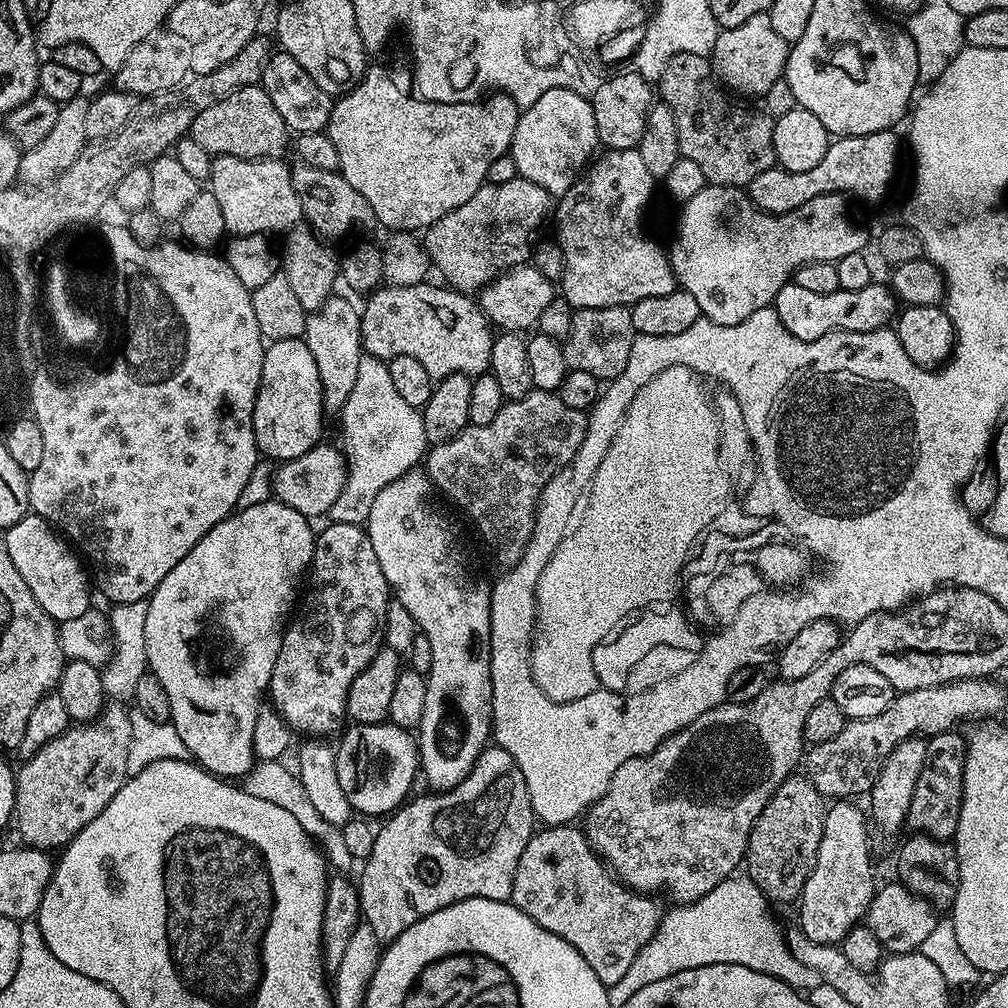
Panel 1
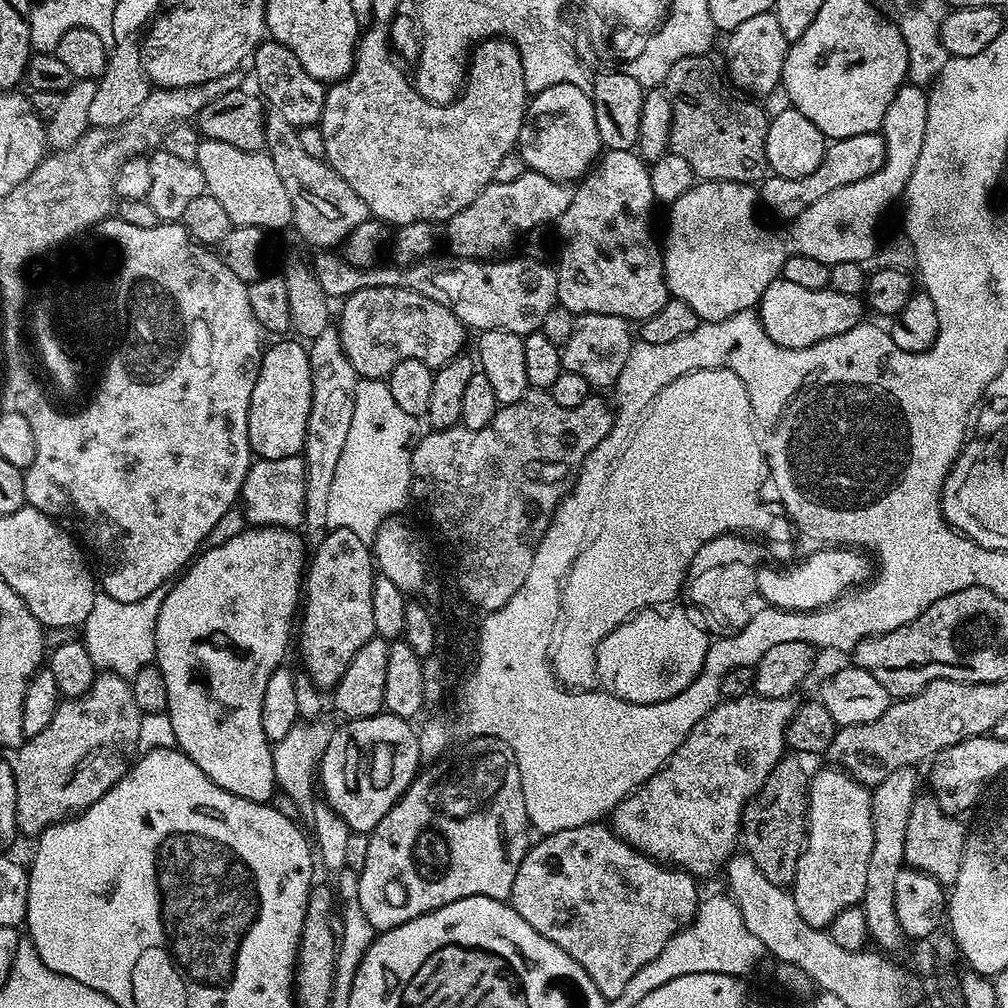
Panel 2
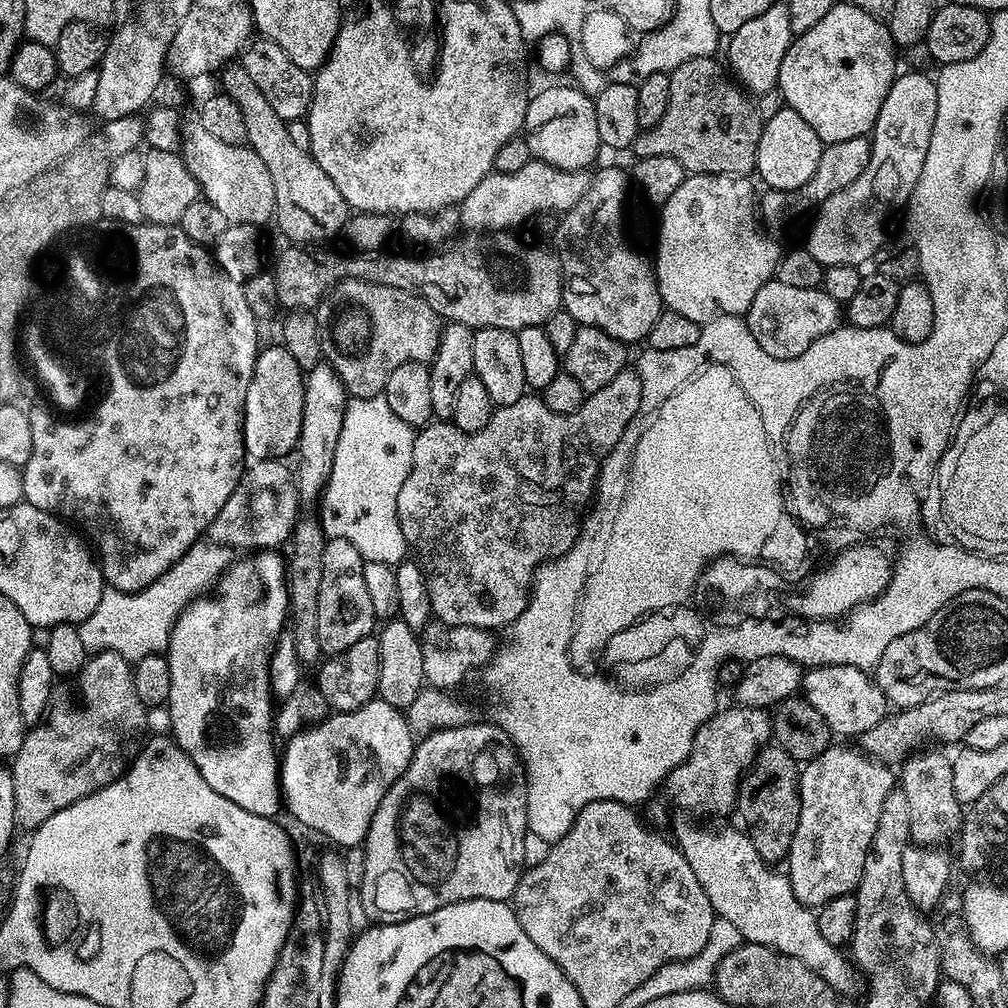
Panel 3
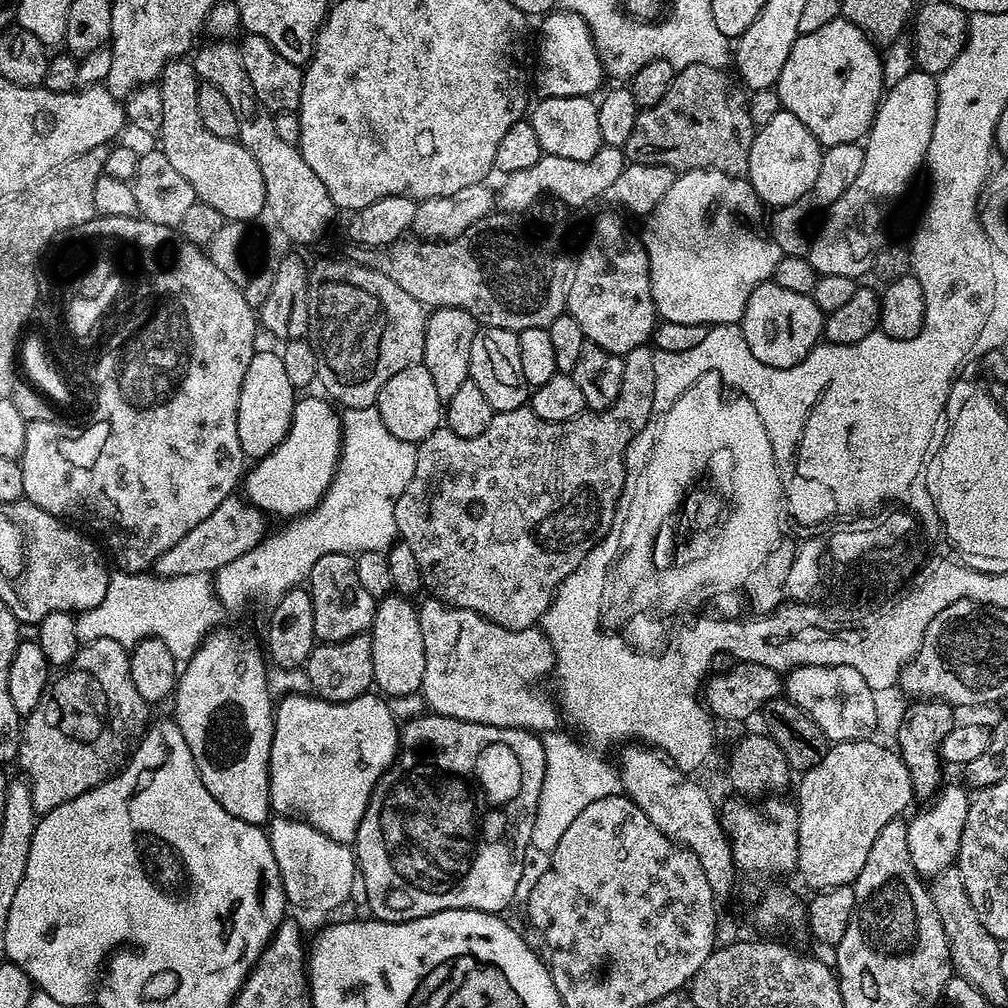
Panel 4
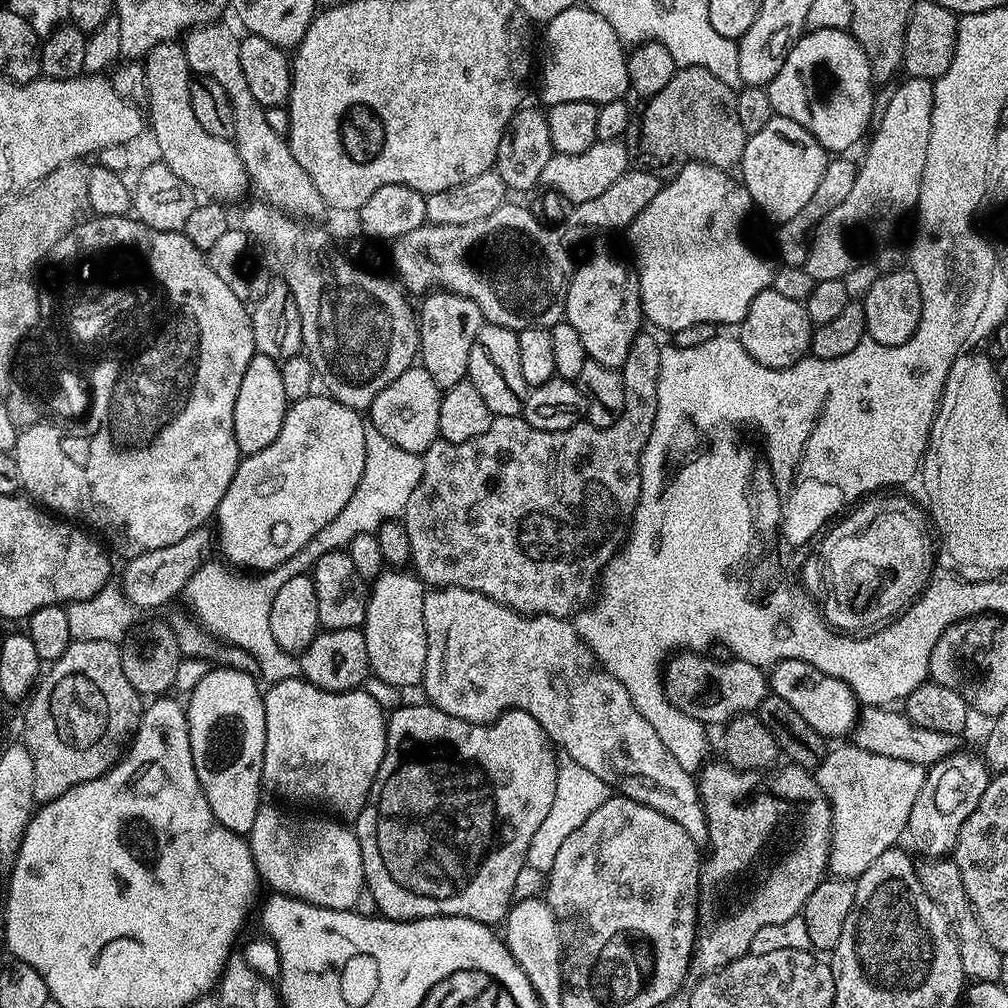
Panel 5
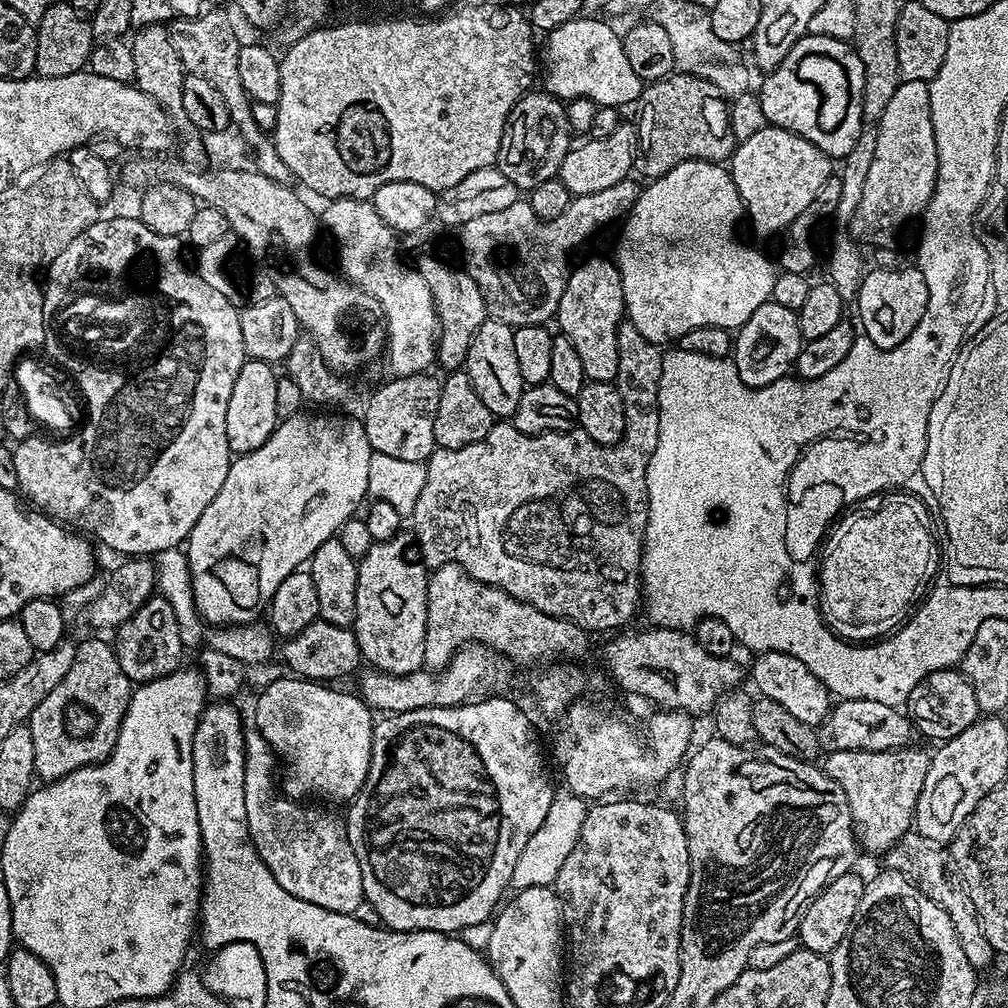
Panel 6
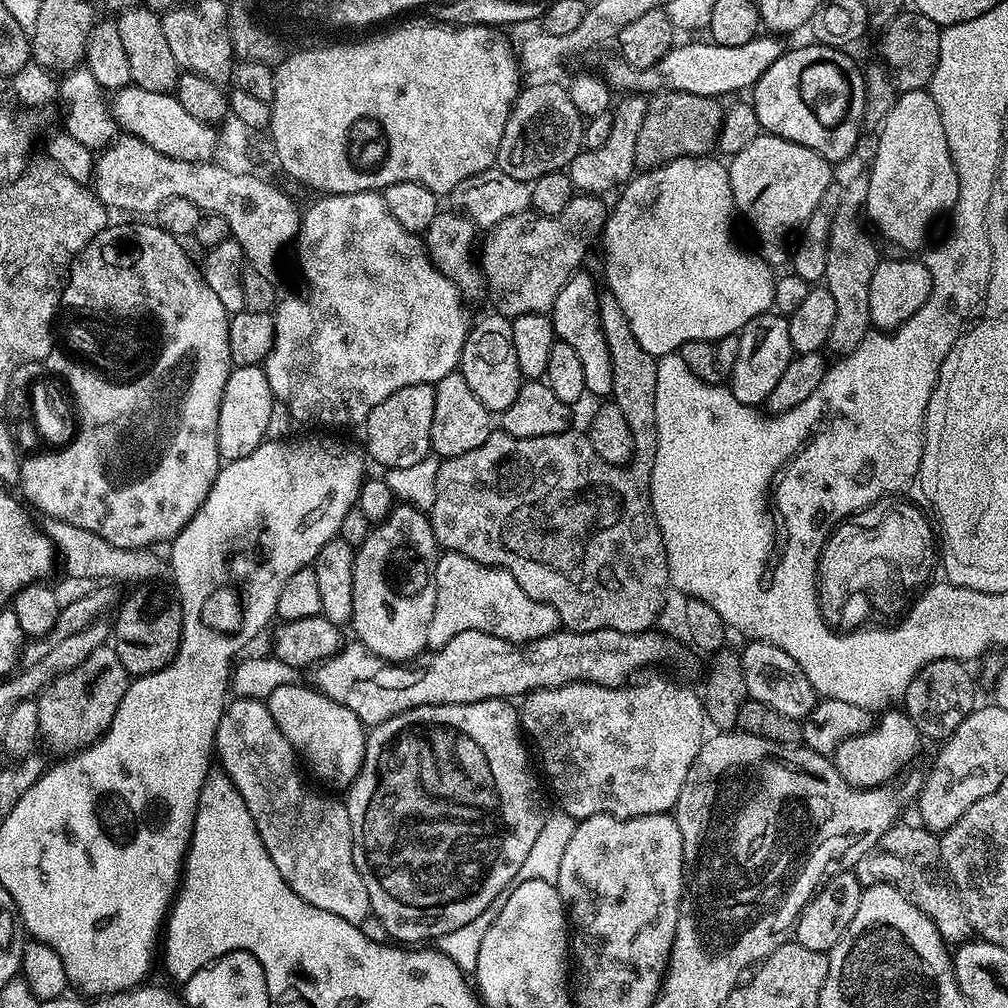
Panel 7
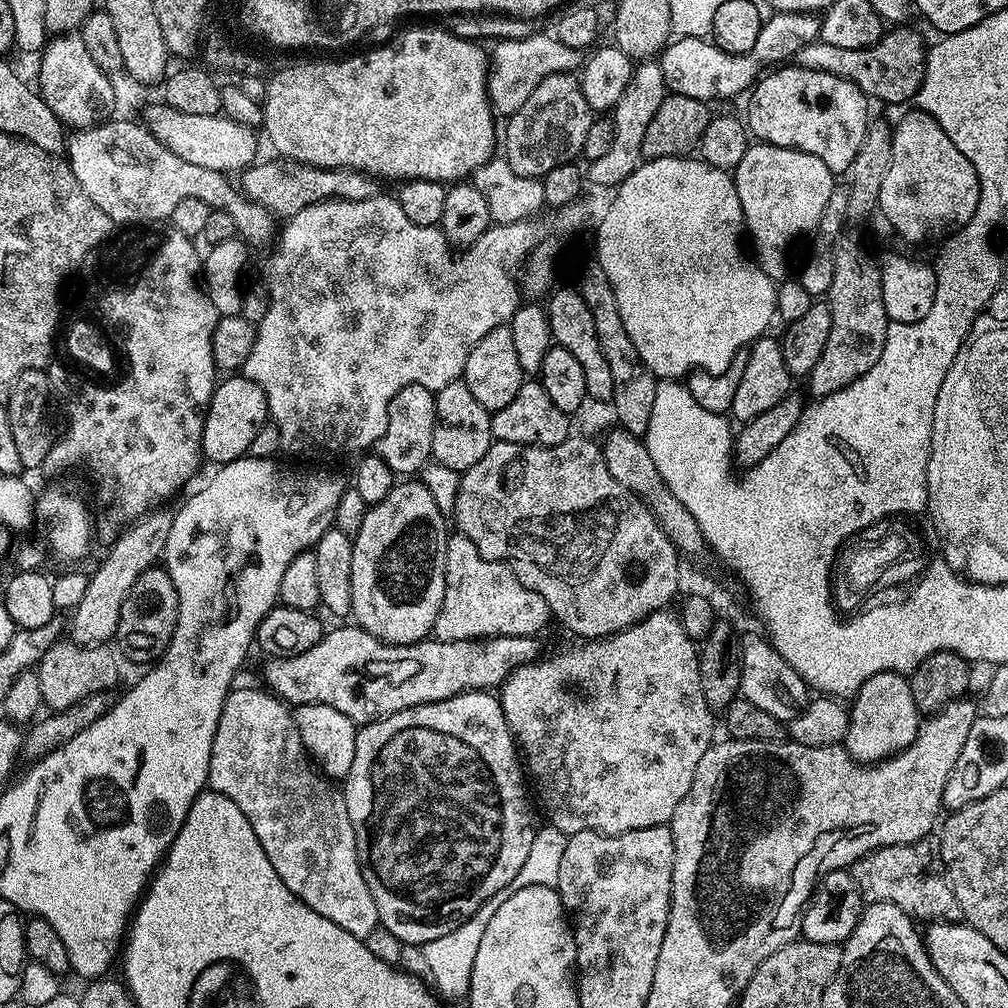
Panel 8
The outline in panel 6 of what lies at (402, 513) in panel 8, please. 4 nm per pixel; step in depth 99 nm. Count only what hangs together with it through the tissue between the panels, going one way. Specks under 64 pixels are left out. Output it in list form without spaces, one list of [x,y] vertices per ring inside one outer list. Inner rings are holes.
[[[401,530],[394,538],[377,540],[358,562],[358,610],[354,631],[361,657],[373,669],[388,675],[406,675],[424,668],[426,654],[426,610],[430,572],[420,559],[420,547],[411,531]]]

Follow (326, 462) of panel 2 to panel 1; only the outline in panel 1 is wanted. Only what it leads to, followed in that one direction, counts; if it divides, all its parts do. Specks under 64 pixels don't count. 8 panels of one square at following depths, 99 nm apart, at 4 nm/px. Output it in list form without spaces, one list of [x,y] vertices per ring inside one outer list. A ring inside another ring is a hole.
[[[339,294],[329,296],[327,302],[316,312],[311,313],[306,322],[306,330],[303,337],[304,345],[314,354],[314,362],[318,365],[318,378],[322,382],[322,402],[324,411],[329,417],[339,417],[346,406],[346,400],[350,398],[350,390],[354,390],[354,381],[358,376],[358,362],[362,355],[360,342],[360,312],[348,300],[343,300]]]

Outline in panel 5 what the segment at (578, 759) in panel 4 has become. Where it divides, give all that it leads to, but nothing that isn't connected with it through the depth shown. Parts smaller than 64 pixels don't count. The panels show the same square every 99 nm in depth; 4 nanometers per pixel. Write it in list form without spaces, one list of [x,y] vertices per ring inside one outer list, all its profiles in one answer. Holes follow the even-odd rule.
[[[561,759],[556,765],[554,803],[543,819],[542,826],[538,826],[534,838],[530,838],[527,867],[540,874],[548,873],[554,866],[554,854],[558,854],[558,846],[562,846],[562,842],[566,842],[566,838],[570,838],[570,834],[574,834],[574,830],[582,826],[582,822],[586,822],[586,818],[590,818],[590,814],[594,814],[594,810],[598,810],[598,806],[602,806],[609,795],[610,785],[602,782],[598,774],[590,774],[590,770],[578,766],[572,760]]]

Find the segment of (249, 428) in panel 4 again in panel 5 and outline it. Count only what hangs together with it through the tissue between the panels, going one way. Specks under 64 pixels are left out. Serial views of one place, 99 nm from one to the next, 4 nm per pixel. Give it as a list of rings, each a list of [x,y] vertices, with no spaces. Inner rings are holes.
[[[252,356],[246,374],[242,374],[242,386],[238,386],[238,402],[234,402],[234,438],[244,456],[266,450],[278,438],[289,403],[286,389],[282,387],[280,364],[270,356]]]

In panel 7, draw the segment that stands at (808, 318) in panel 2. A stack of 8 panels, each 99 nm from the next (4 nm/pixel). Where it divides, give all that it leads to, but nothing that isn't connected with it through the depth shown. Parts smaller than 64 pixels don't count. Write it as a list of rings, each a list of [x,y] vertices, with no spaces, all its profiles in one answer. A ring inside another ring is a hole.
[[[775,310],[763,312],[754,318],[738,333],[738,362],[734,362],[734,370],[730,377],[730,387],[738,402],[749,406],[760,406],[767,401],[770,390],[782,378],[786,366],[790,366],[794,355],[790,346],[790,326],[787,319]]]

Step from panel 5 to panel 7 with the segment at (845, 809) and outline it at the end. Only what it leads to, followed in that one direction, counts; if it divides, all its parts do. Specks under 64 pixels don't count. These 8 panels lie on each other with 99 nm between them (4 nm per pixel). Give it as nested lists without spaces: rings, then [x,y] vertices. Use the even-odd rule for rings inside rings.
[[[888,710],[881,716],[884,717],[881,720],[879,717],[865,733],[846,738],[834,753],[838,774],[842,774],[842,778],[854,788],[878,788],[895,781],[899,777],[896,775],[920,752],[921,734],[905,712]]]

